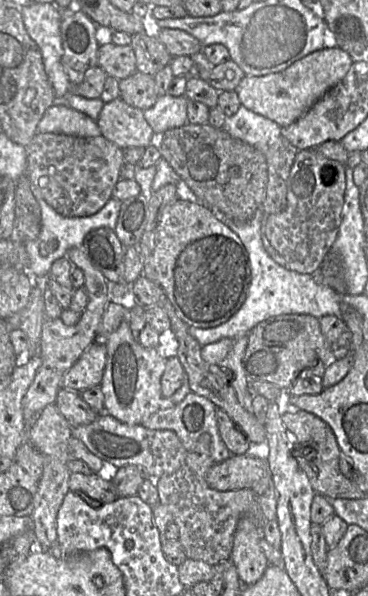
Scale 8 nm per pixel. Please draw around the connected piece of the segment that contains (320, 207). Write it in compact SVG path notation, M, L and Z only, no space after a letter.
M315 148L297 152L288 180L286 208L266 221L266 236L287 261L287 269L309 275L319 272L339 232L345 189L345 164L326 158Z

